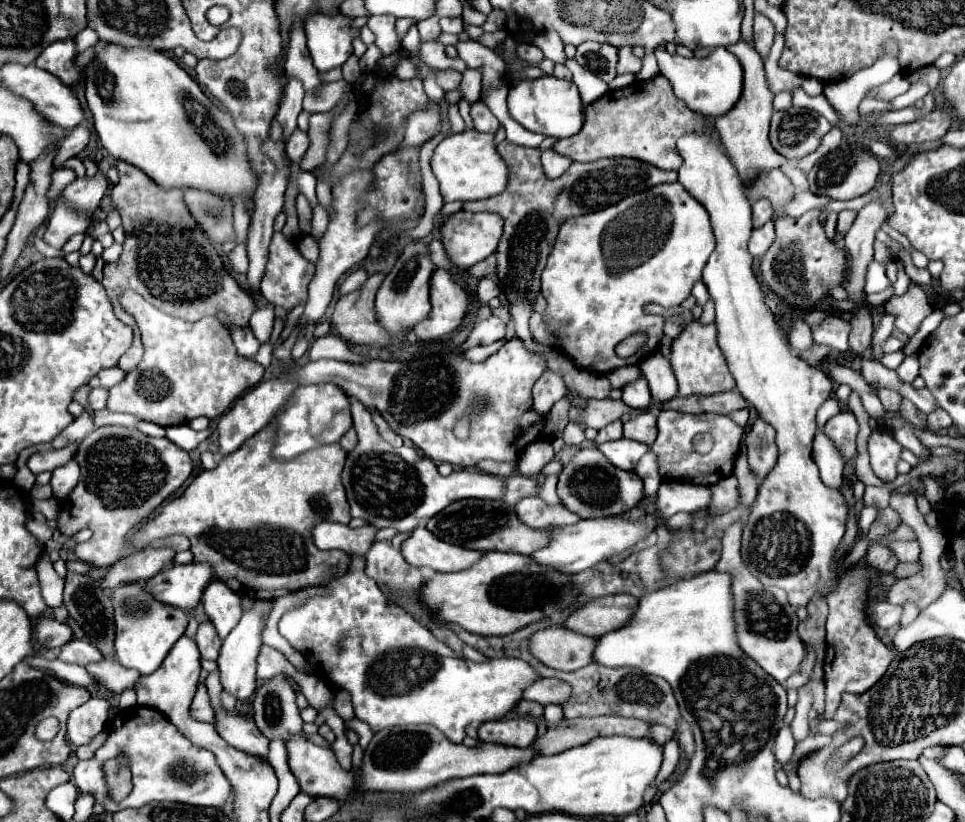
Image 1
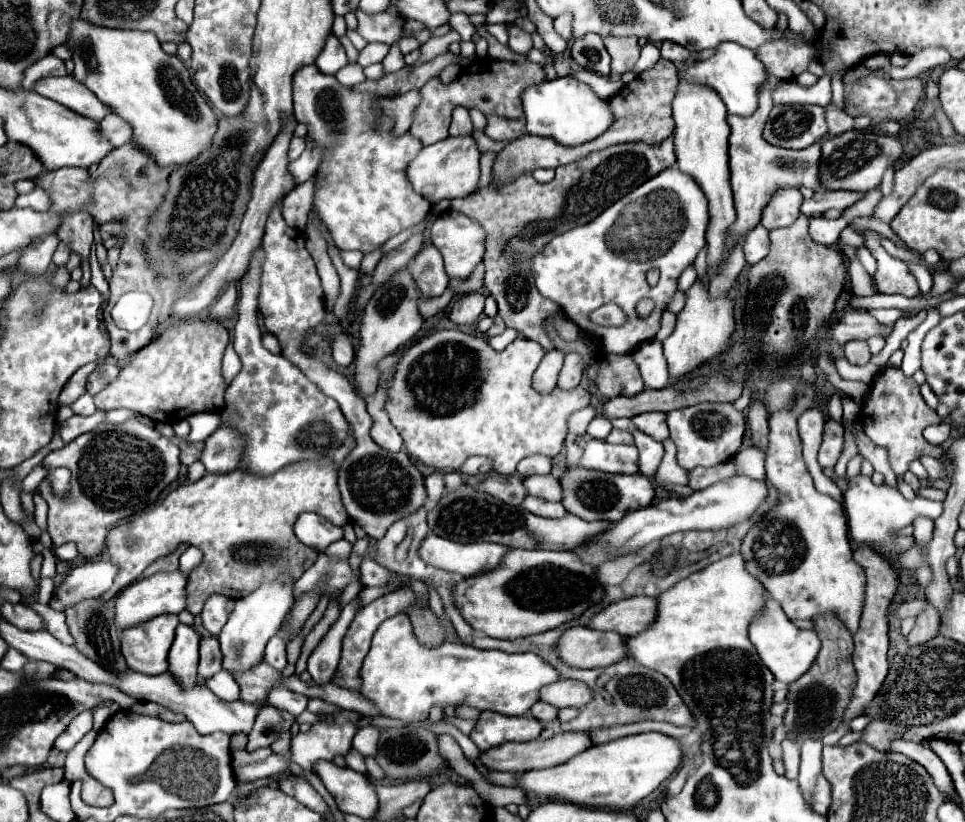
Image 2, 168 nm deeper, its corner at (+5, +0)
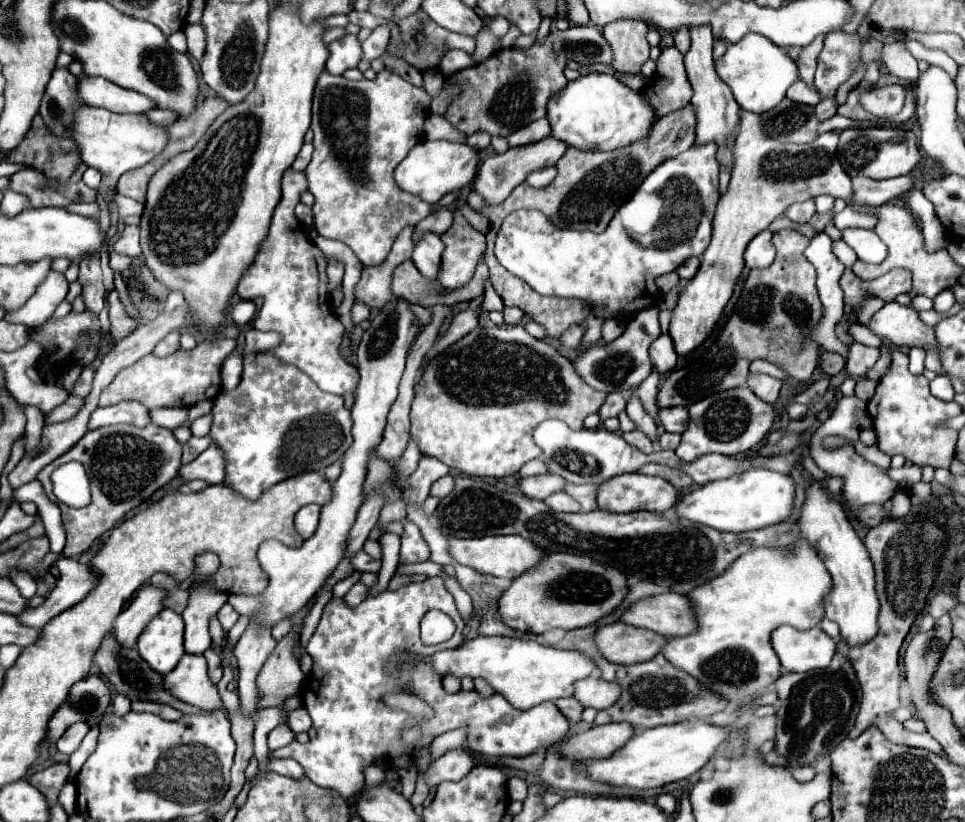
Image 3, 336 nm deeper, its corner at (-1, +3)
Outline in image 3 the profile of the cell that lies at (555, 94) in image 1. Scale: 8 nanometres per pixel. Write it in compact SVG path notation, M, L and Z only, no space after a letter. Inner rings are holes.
M590 73L568 81L560 93L550 97L546 105L546 119L552 127L552 137L582 151L610 151L644 137L654 121L654 111L646 105L640 91L628 89L612 75Z

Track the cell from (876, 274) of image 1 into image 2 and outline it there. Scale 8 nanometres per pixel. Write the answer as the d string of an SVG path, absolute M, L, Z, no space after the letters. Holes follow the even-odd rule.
M860 246L860 248L856 250L856 256L858 256L858 260L862 262L862 266L866 268L866 272L872 276L872 274L876 272L876 260L874 260L874 256L870 254L870 250L864 248L864 246Z

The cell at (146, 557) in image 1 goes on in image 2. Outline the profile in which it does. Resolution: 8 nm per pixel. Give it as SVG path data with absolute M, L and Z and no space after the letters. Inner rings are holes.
M92 560L72 568L50 600L50 608L64 612L86 598L98 598L110 590L116 578L116 566L110 560Z

